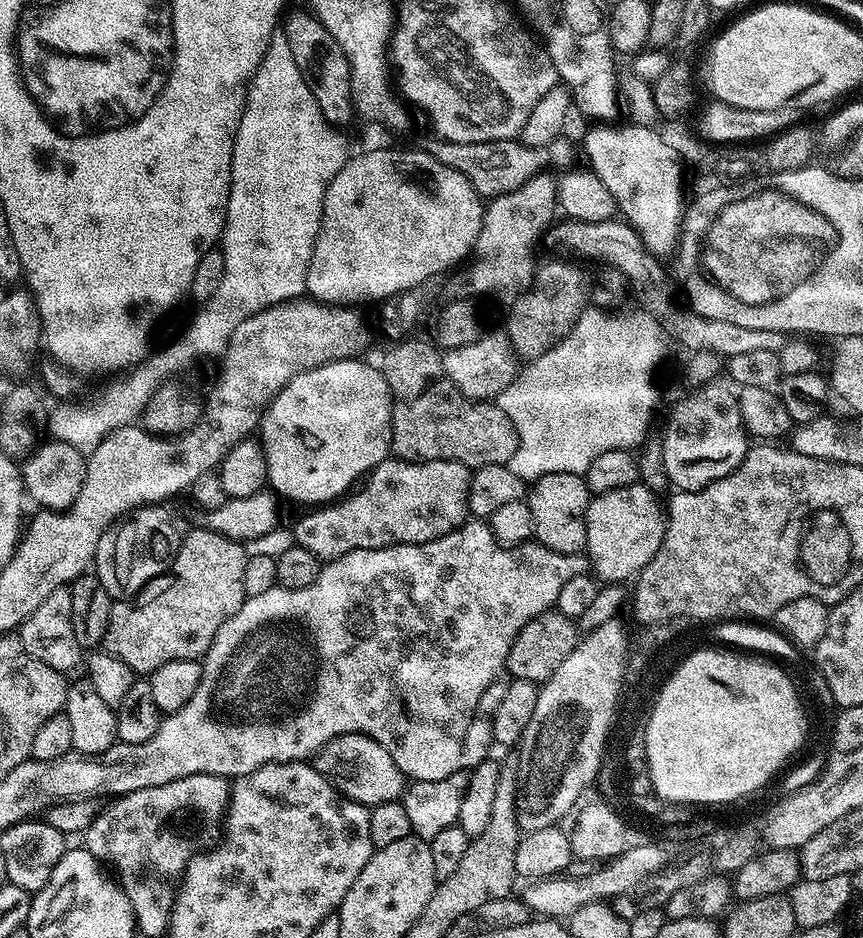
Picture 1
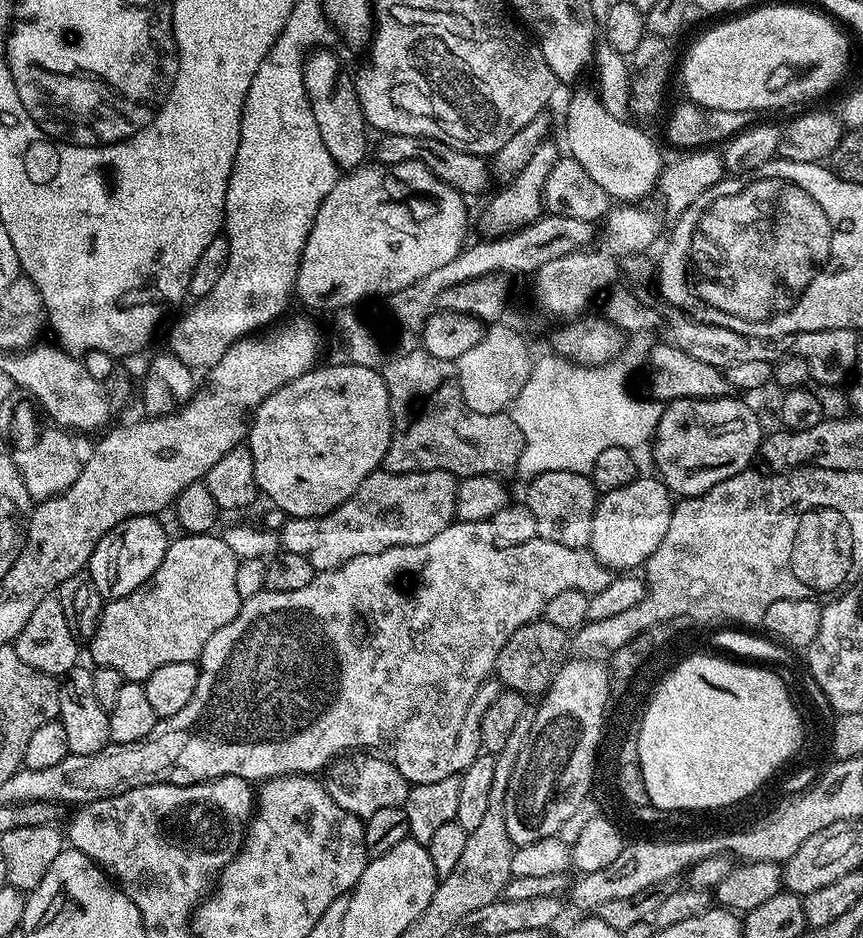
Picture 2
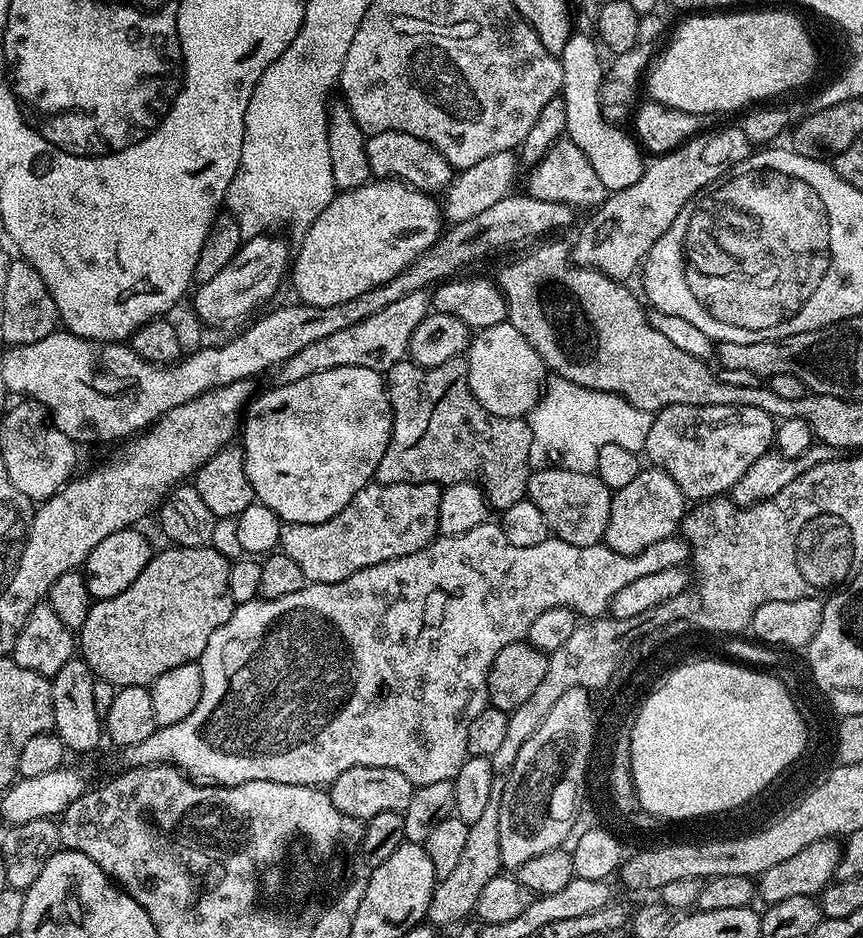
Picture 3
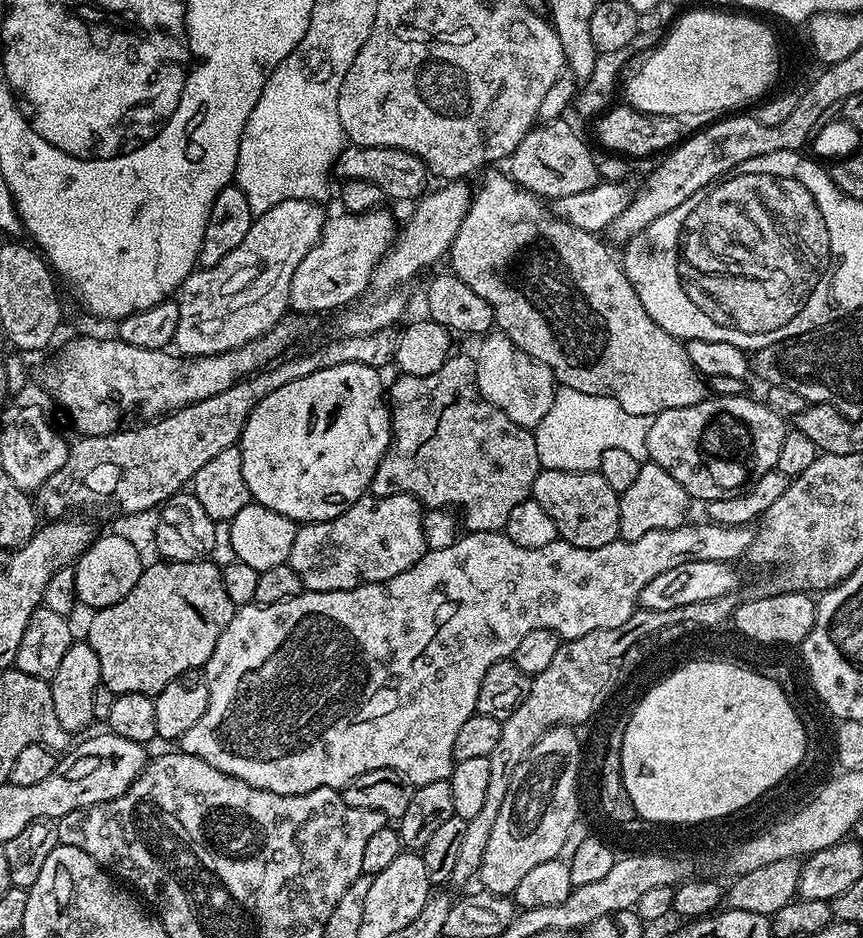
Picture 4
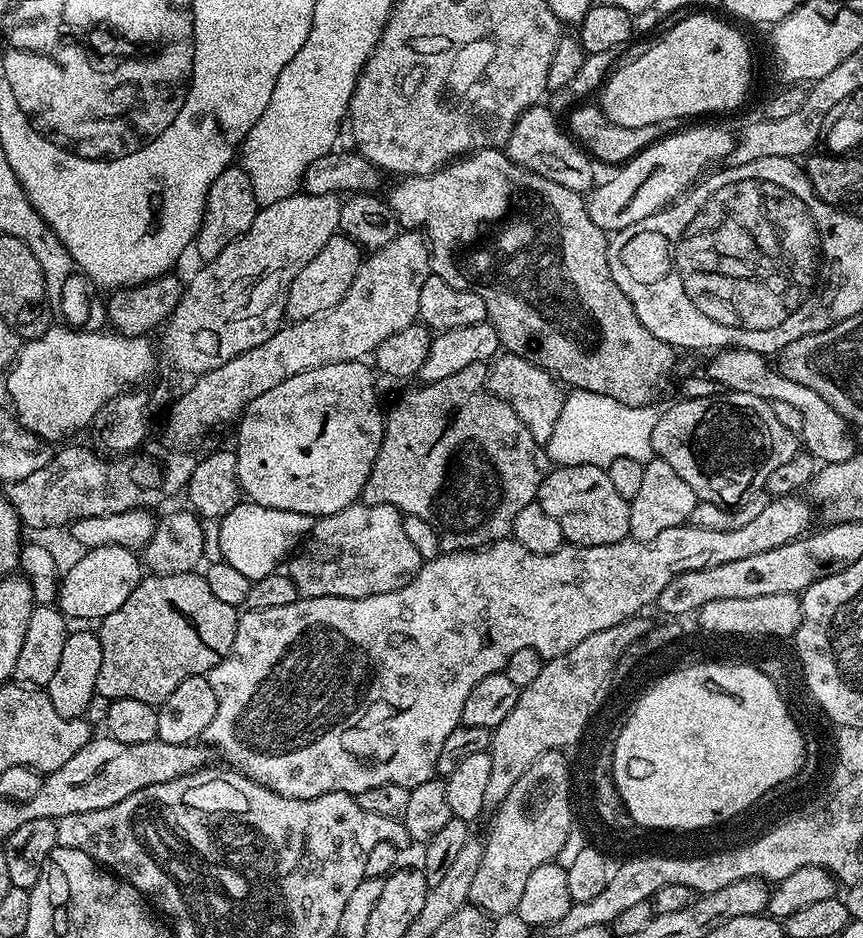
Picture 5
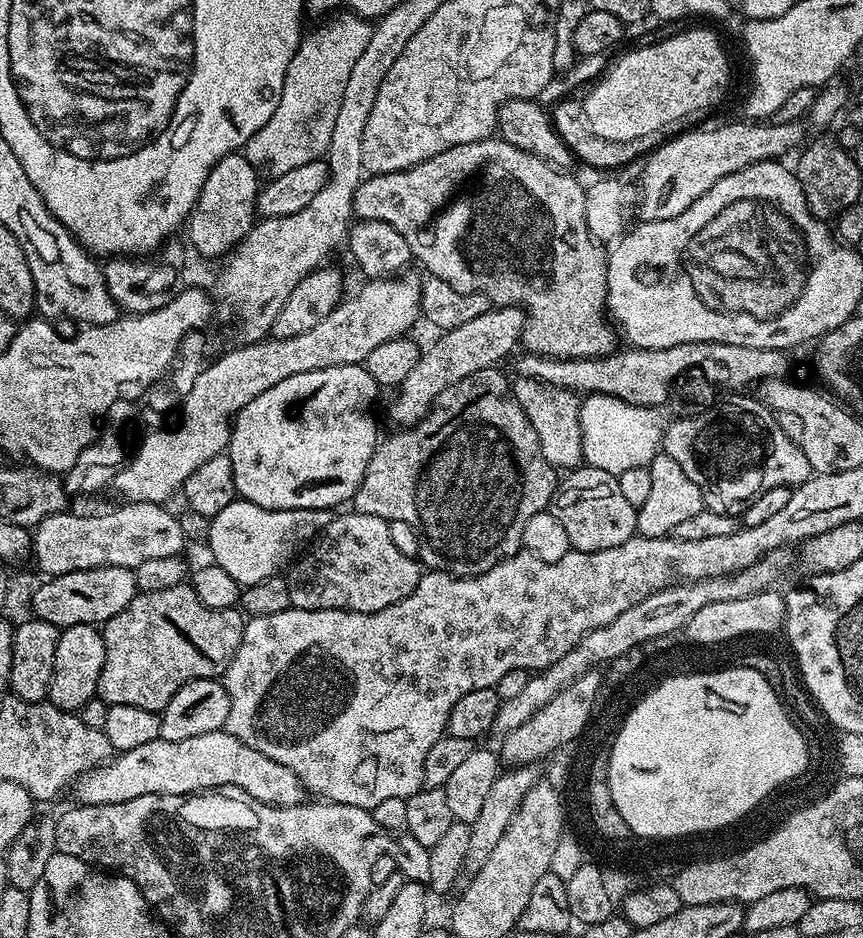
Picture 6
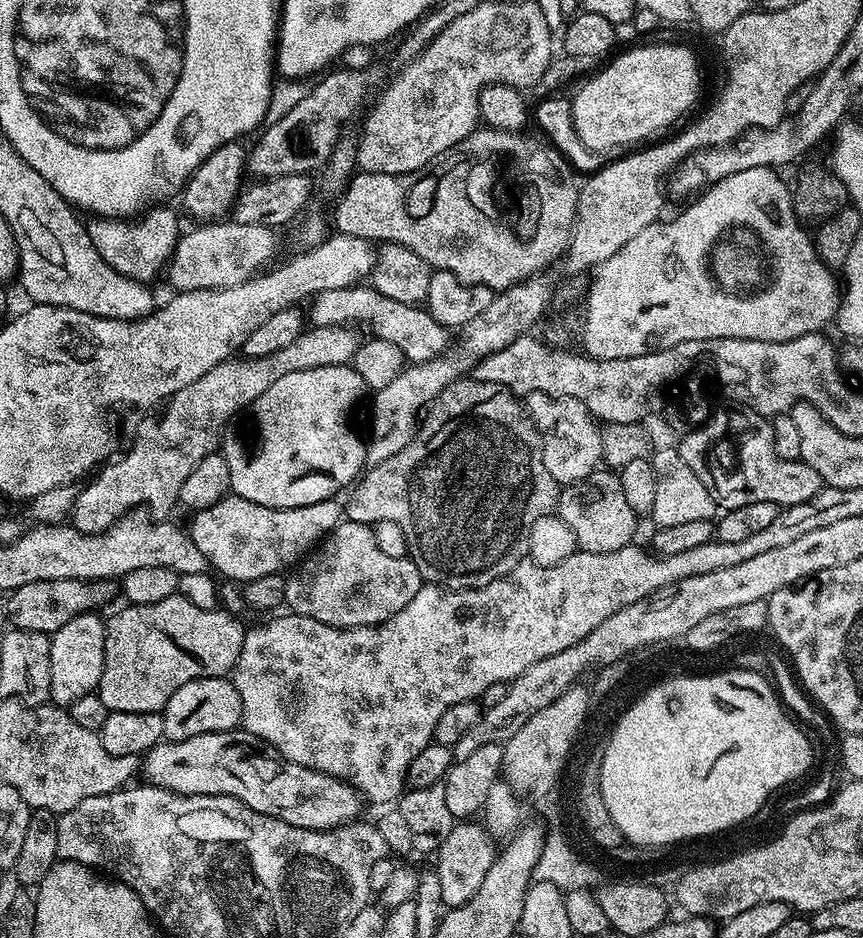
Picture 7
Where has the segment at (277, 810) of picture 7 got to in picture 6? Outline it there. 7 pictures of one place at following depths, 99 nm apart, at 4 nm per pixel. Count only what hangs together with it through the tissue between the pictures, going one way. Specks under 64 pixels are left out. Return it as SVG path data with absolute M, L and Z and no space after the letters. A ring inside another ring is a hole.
M227 730L181 740L159 739L113 755L98 767L83 772L70 792L76 795L75 803L82 805L130 802L130 798L142 798L142 794L191 796L193 792L232 789L274 806L294 806L306 800L306 790L294 770L274 762L274 758L266 758L266 754L258 754L258 750L238 742Z

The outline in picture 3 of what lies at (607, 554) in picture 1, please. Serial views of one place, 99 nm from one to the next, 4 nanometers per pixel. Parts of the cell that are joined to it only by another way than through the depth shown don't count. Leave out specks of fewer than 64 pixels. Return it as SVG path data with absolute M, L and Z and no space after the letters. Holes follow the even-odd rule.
M655 466L645 467L634 478L634 482L615 489L610 502L610 522L606 522L603 543L623 556L633 556L645 552L654 542L662 542L668 536L677 535L686 515L686 497L662 469Z

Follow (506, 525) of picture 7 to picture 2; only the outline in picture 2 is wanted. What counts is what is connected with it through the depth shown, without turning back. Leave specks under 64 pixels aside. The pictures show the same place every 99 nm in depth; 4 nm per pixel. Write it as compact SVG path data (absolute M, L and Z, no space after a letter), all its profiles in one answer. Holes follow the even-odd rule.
M417 350L385 359L384 385L392 411L392 441L383 467L390 472L442 470L454 477L504 474L517 467L524 449L522 430L507 411L478 414L466 406L451 360Z

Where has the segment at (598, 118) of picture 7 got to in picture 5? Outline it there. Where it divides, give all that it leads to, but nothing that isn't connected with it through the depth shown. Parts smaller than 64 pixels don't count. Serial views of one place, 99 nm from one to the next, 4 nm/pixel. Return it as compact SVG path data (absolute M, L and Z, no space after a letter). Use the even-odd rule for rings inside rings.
M688 14L685 20L680 20L664 37L661 38L657 44L652 44L644 53L641 54L637 60L632 60L629 64L621 63L619 67L615 69L607 77L606 83L603 85L602 93L604 97L598 100L601 108L603 108L606 118L610 122L614 122L618 126L650 126L651 124L657 124L658 122L666 122L671 120L673 122L679 122L683 116L700 116L696 118L708 118L711 112L732 112L744 99L748 96L748 87L752 84L752 52L748 49L748 44L744 41L744 36L735 28L735 23L729 22L727 19L719 20L716 16L692 16L696 14Z

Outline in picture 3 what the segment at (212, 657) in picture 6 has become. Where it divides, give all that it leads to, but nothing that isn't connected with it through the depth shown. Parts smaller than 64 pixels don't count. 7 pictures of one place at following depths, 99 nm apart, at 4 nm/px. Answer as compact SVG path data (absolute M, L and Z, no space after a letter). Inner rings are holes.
M167 546L155 553L148 565L134 578L126 590L93 603L86 622L78 629L78 652L90 666L93 676L116 685L148 688L166 670L199 661L206 650L210 634L232 616L234 607L230 594L230 560L216 549L177 548Z

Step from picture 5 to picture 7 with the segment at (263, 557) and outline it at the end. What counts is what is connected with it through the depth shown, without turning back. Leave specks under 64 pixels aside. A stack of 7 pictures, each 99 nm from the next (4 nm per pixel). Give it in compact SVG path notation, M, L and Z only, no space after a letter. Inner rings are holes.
M229 494L191 518L192 525L187 525L186 531L192 537L194 546L202 550L209 565L221 577L224 575L229 581L243 582L262 578L262 574L283 573L284 568L291 569L341 523L342 504L339 499L333 498L314 502L310 506L271 508Z

